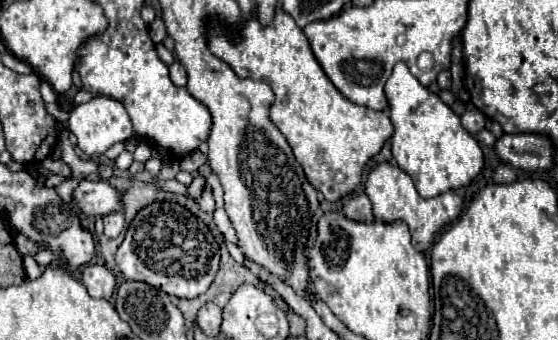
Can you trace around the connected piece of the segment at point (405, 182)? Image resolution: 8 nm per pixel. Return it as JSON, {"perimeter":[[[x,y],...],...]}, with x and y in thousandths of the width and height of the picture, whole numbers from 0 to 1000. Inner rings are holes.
{"perimeter":[[[688,476],[688,482],[677,482],[659,529],[656,529],[656,571],[667,594],[667,612],[670,612],[670,635],[677,653],[710,653],[710,647],[720,647],[731,659],[735,671],[735,688],[738,688],[738,718],[749,741],[763,741],[778,706],[778,694],[806,653],[814,653],[824,624],[828,624],[828,582],[817,576],[810,559],[799,565],[799,571],[789,571],[781,582],[771,582],[771,588],[760,588],[746,553],[742,553],[742,535],[738,524],[720,506],[717,494]]]}

